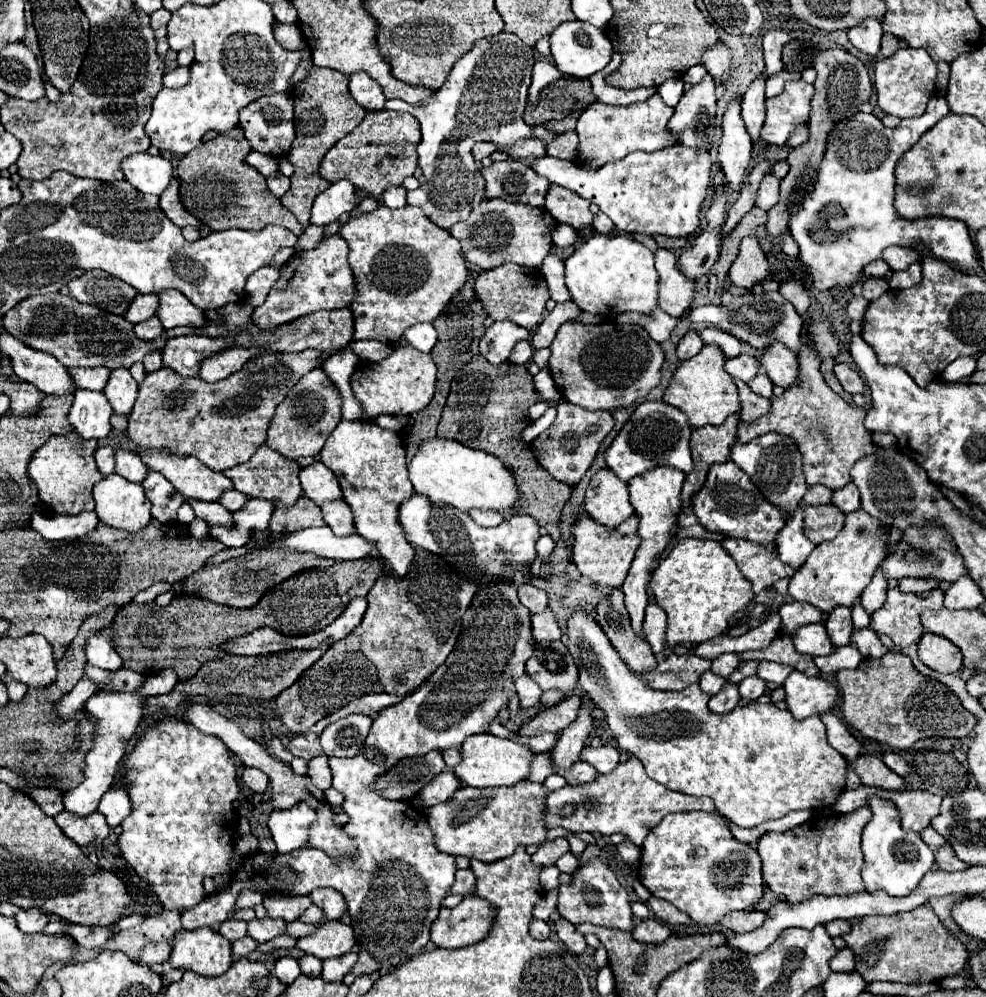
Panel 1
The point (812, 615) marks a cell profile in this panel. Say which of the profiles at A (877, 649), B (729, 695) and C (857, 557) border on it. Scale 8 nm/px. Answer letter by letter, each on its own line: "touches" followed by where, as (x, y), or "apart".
A: apart
B: apart
C: touches (811, 604)

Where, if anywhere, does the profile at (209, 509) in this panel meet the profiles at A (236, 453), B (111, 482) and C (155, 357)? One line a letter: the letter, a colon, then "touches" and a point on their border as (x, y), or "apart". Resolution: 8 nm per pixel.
A: apart
B: apart
C: apart

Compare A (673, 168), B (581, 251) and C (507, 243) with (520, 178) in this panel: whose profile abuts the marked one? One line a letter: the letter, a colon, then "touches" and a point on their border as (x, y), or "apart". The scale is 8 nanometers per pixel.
A: touches (540, 175)
B: apart
C: touches (515, 202)

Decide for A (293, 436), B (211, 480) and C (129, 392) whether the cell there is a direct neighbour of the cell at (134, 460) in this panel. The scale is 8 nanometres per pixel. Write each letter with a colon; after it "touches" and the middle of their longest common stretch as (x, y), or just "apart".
A: apart
B: touches (142, 460)
C: apart

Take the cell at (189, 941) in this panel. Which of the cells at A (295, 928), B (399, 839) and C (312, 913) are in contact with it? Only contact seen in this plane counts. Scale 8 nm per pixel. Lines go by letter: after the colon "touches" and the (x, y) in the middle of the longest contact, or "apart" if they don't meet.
A: apart
B: touches (199, 927)
C: apart

